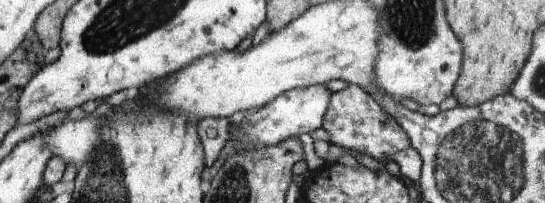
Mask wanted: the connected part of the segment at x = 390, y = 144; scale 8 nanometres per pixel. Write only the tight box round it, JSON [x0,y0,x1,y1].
[323,83,413,162]

